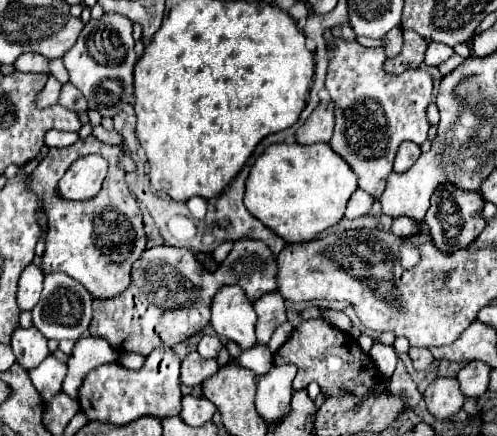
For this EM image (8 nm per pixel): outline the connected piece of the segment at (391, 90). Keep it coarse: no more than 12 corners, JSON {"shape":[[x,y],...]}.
{"shape":[[331,38],[329,146],[383,194],[403,140],[425,142],[431,76]]}

